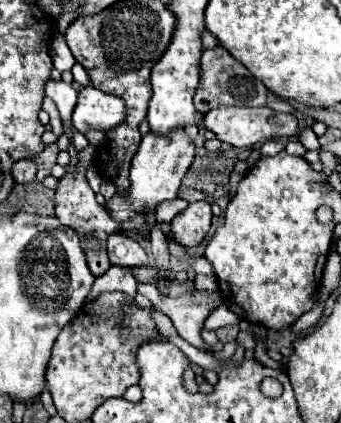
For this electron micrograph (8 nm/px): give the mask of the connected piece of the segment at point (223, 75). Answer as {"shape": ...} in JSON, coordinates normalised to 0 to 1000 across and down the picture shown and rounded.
{"shape":[[[654,109],[625,113],[625,118],[595,118],[589,137],[589,194],[572,217],[572,255],[589,260],[595,270],[613,260],[630,260],[642,251],[771,251],[783,241],[789,213],[754,194],[736,170],[689,142]]]}

